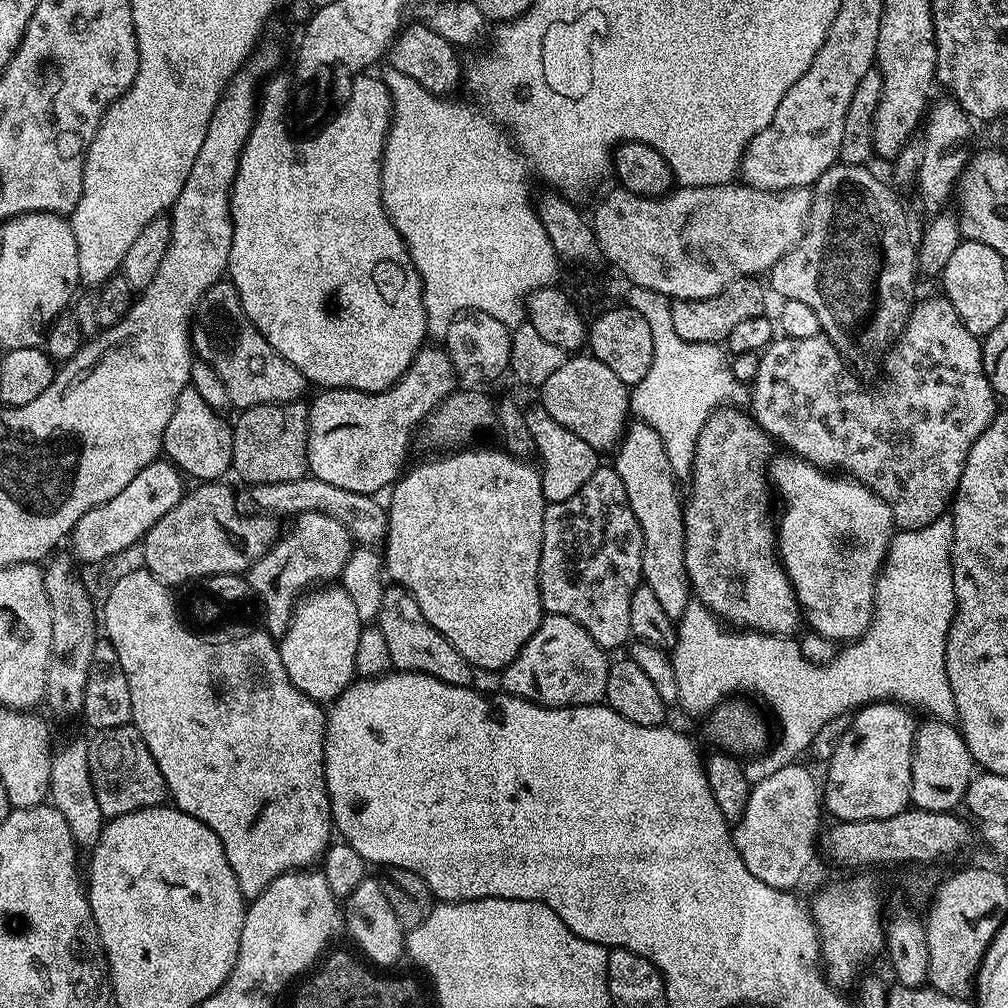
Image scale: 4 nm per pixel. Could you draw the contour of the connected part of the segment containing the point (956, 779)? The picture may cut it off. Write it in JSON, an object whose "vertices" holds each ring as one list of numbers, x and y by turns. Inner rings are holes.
{"vertices":[[928,718,925,719,925,724,921,723,916,730,916,746,912,750,912,799,911,803,915,805,915,807,921,808,922,810,926,810,927,812,952,812,953,810,959,809,956,808,961,807,962,801,968,795,968,786,972,783,974,779,974,771,972,772,972,768,974,769,974,761,972,755,970,754,970,750,966,746,966,742,964,741,964,737,961,736,959,727,956,724,944,724,938,719]]}

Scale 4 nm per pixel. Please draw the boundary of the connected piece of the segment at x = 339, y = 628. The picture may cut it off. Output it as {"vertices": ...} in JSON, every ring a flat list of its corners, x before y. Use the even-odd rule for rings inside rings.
{"vertices":[[320,586,305,592,296,602,286,634,278,640,282,666,286,666,290,682,311,700,338,699,356,676,354,654,361,627,358,610,354,610,354,602,343,586]]}

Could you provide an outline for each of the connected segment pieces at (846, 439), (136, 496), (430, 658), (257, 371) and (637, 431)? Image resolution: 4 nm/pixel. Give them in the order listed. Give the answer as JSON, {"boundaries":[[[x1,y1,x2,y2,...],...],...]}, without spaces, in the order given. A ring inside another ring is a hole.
{"boundaries":[[[924,298,913,307,911,316,908,317,908,324,904,327,902,335,889,347,882,360,882,370,888,374,888,389,884,396,867,396,862,389,856,385,857,373,845,362,832,340,821,334,814,338,790,338,781,335,773,339,772,343,759,353,758,374,756,379,751,382,752,389,752,408,750,415,756,421,756,425,763,429,772,437,773,441,785,444,789,453,803,457,810,463,817,465,825,470,839,470,847,474,851,479,858,480,878,493,880,497,890,506,892,519,895,527,900,530,909,528,921,528,930,522,941,519,949,507,950,501,955,497,956,488,960,485,962,470,966,466,966,458,974,446,974,442,990,426,990,422,998,411,998,397,996,391,990,386,988,375,984,369,984,350,981,337,970,334,966,326,961,322,959,314,954,310,954,306,947,298,932,300]],[[167,458,151,460,119,494,114,494,110,502,82,514,78,522,72,527,70,541,72,540,71,555,81,565,100,564,127,548,141,543,144,535,156,522,183,498,186,491,185,477,179,468]],[[399,586,385,587,382,594,382,606,378,617,378,627,382,638,386,638,386,646,390,650,393,669,397,672,417,672,438,678,447,684,469,687,473,683,474,669,454,646,438,630,426,622,422,610,418,610,418,602]],[[222,278,202,294,190,325,190,339,193,353,198,357,199,363,208,364,214,370,214,374,222,378,229,405,233,409,236,407,236,410,243,410,263,404,289,404,300,400,304,391,309,391,307,378,294,366,290,366,290,362,286,362,286,358,282,358,278,350,274,350,274,346,270,346,270,342,262,338,262,334,252,325,250,318,246,318,240,305,240,295,231,279]],[[632,422,624,429,624,439,614,455,616,473,618,478,622,478,630,510,634,510,634,518,638,518,638,526,642,530,642,583,650,586,662,610,666,610,672,620,679,621,690,603,688,572,684,568,686,530,682,492,680,496,676,489,678,477,672,472,670,458,666,458,666,446,662,446,657,430,648,424]]]}

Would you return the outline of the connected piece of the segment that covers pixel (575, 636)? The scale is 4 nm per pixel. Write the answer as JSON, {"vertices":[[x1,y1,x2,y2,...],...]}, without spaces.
{"vertices":[[548,614,526,646,522,646,520,653,502,669,498,679,507,695,543,704,545,708,577,708,604,700,608,656,581,624,565,616]]}

